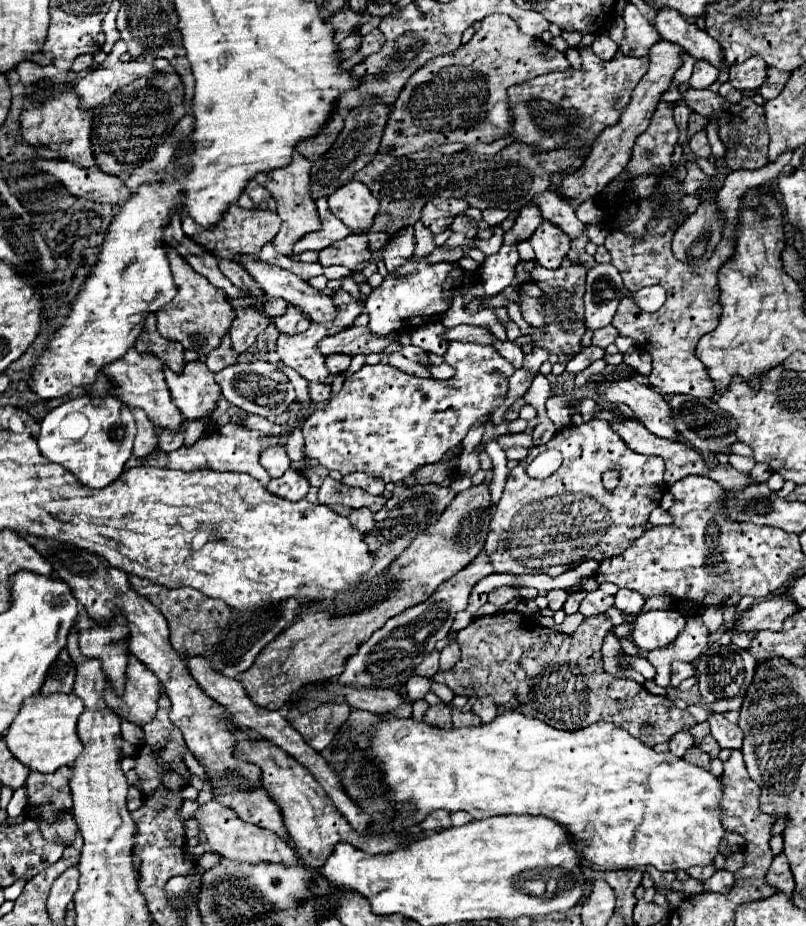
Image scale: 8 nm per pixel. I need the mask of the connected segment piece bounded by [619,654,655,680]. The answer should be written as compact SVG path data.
M621 654L619 656L621 664L625 664L625 668L633 668L637 672L641 672L645 678L653 678L655 676L655 668L645 660L645 656L629 656L629 654Z

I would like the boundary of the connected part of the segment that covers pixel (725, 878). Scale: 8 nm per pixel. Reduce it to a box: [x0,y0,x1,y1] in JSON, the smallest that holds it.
[705,870,733,894]

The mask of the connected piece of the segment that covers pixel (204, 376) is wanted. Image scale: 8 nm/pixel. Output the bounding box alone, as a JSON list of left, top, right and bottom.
[163,362,221,420]

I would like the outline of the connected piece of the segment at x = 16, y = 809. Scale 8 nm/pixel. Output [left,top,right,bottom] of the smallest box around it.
[7,786,27,816]

